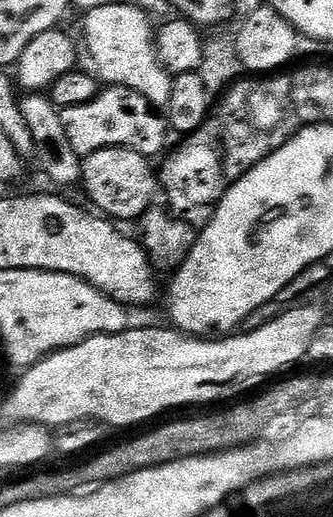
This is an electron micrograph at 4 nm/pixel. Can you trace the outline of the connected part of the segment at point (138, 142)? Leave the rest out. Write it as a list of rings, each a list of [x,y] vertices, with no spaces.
[[[120,85],[100,88],[89,103],[62,110],[65,135],[69,135],[69,144],[81,159],[102,149],[132,149],[143,157],[155,159],[159,152],[164,152],[163,144],[169,134],[166,120],[155,113],[158,113],[156,106],[150,105],[140,93]]]

